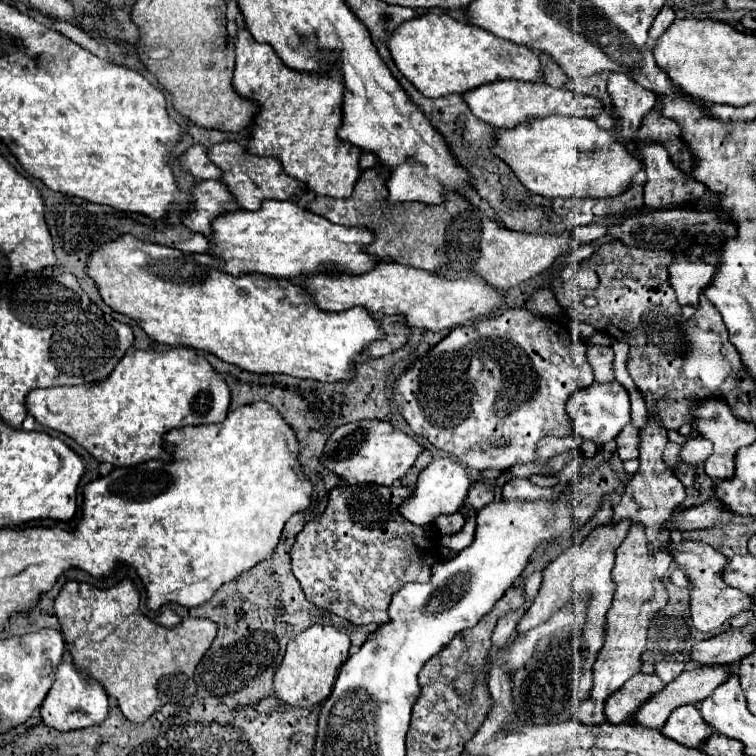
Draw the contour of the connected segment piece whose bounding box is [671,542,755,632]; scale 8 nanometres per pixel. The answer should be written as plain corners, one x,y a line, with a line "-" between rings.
673,542
671,552
675,556
675,562
681,568
685,568
689,580
693,582
691,616
693,616
693,624
697,630
701,630
701,632
715,630
721,624
725,624
729,618
733,618
745,610
753,610
753,606
755,606
753,598
745,596
743,592
737,592
723,580
727,558
721,552
717,552
713,546
703,544
703,542

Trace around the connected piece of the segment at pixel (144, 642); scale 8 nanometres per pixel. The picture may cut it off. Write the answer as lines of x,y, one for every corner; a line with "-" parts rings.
123,578
107,590
69,580
55,598
55,614
61,622
61,632
75,664
99,680
109,696
117,698
121,712
131,722
145,722
153,712
161,708
161,704
183,702
185,698
193,696
193,672
217,636
217,624
209,618
183,618
173,628
165,628
153,622
139,610
139,590
129,578

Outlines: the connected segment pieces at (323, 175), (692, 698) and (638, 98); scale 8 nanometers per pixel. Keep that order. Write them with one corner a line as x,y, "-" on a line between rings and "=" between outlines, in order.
247,28
237,30
235,36
237,66
233,84
239,94
253,98
261,104
255,120
253,140
247,150
255,156
275,156
281,160
283,170
305,182
317,196
349,198
361,174
361,150
337,136
343,124
343,92
345,82
339,68
339,50
321,50
321,72
301,72
283,64
271,44
251,40
=
709,664
709,666
701,666
701,668
695,668
695,670
689,670
689,672
683,672
675,682
667,684
657,696
653,696
653,700
649,700
649,704
645,704
637,716
635,716
635,722
645,726
645,728
653,728
653,730
661,730
665,720
669,718
669,714
679,708
679,706
685,706
685,704
699,704
703,702
707,696
711,696
711,692
725,684
725,680
729,680
729,676
733,674
731,666
729,664
=
609,74
607,92
613,100
615,112
619,112
621,122
615,126
615,132
637,132
643,116
657,104
657,94
645,90
635,80
629,80
625,74

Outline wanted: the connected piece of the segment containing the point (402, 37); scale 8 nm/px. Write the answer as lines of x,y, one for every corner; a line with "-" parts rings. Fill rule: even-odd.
427,12
409,20
389,38
389,50
399,72
429,98
465,94
497,80
543,82
539,56
531,48
499,38
475,24
457,22
449,14

